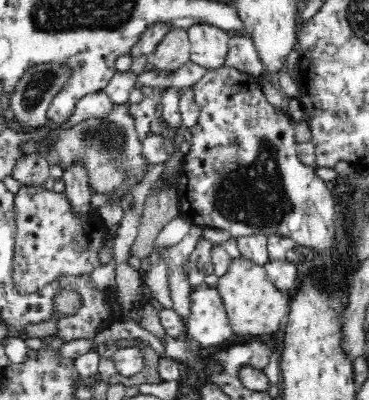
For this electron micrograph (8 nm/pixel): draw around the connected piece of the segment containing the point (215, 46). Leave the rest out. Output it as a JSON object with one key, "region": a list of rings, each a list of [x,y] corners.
{"region":[[[208,23],[191,24],[186,32],[191,42],[191,61],[209,70],[223,66],[224,55],[232,38],[229,33]]]}

